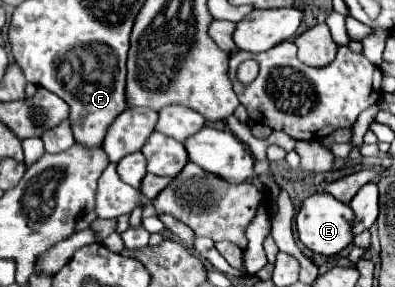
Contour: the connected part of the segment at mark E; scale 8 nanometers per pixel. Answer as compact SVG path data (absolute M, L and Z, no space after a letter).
M315 193L315 195L307 197L299 207L295 223L297 223L299 241L307 249L321 253L321 255L337 255L341 249L345 249L353 241L353 235L351 235L353 211L349 205L337 201L329 193Z

